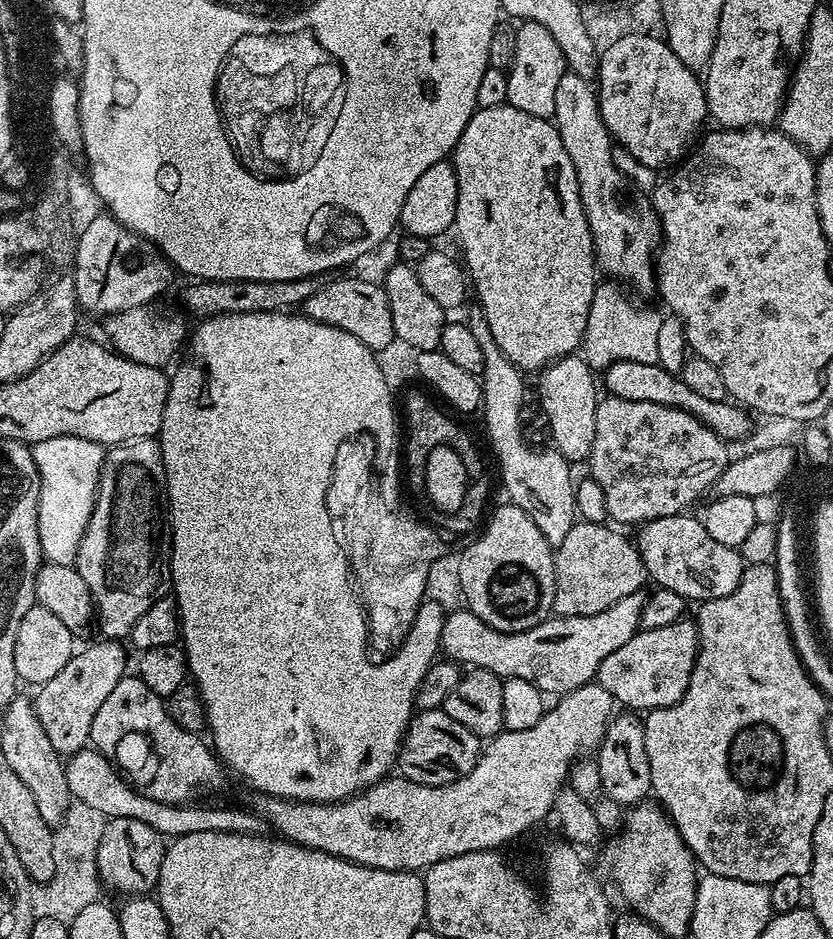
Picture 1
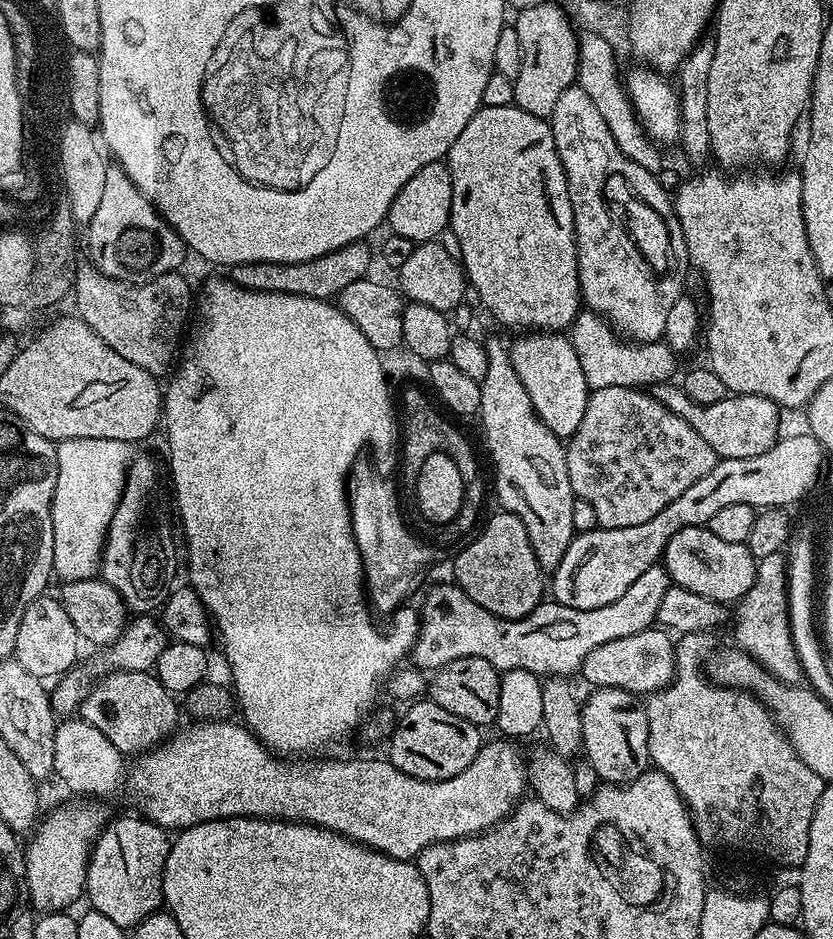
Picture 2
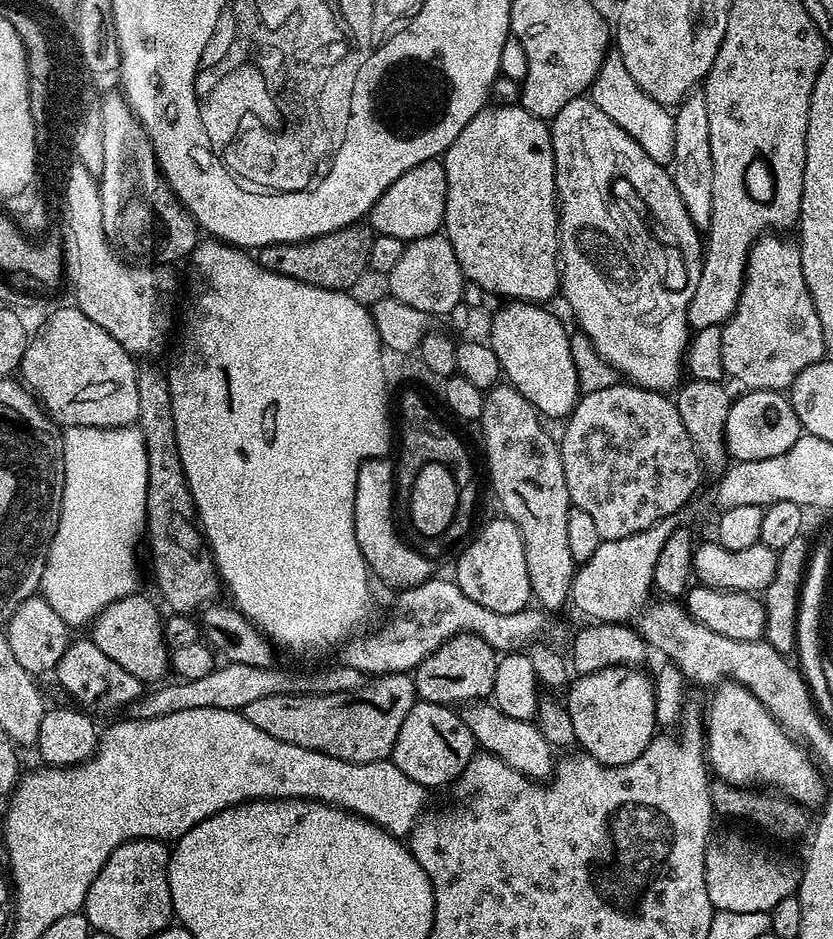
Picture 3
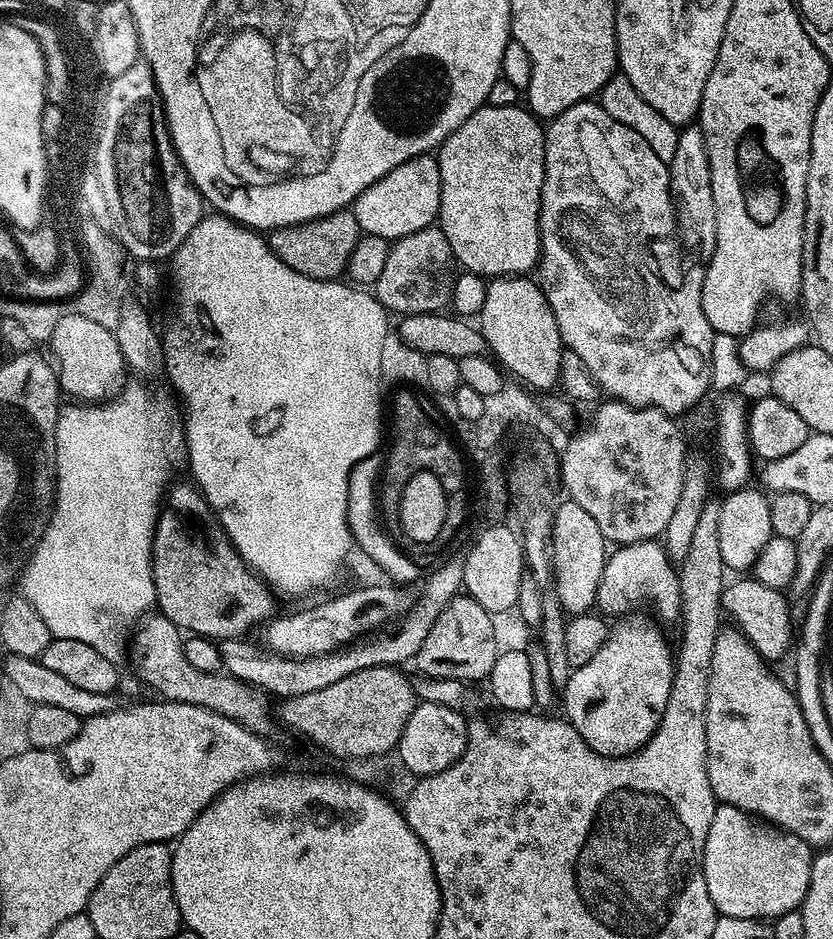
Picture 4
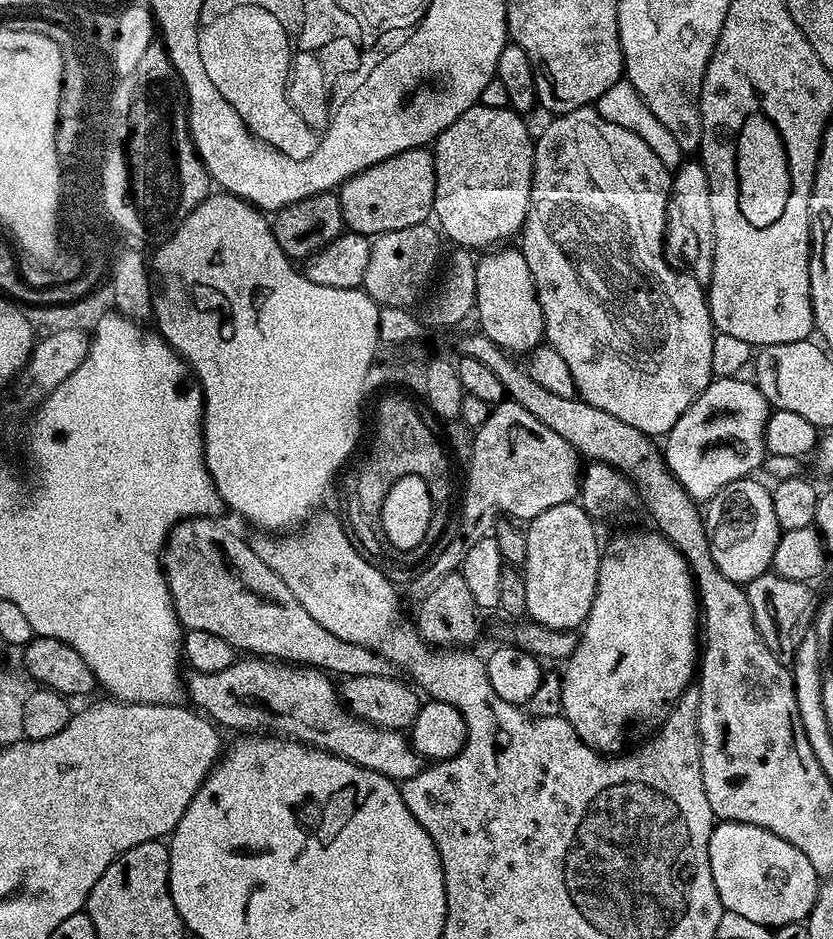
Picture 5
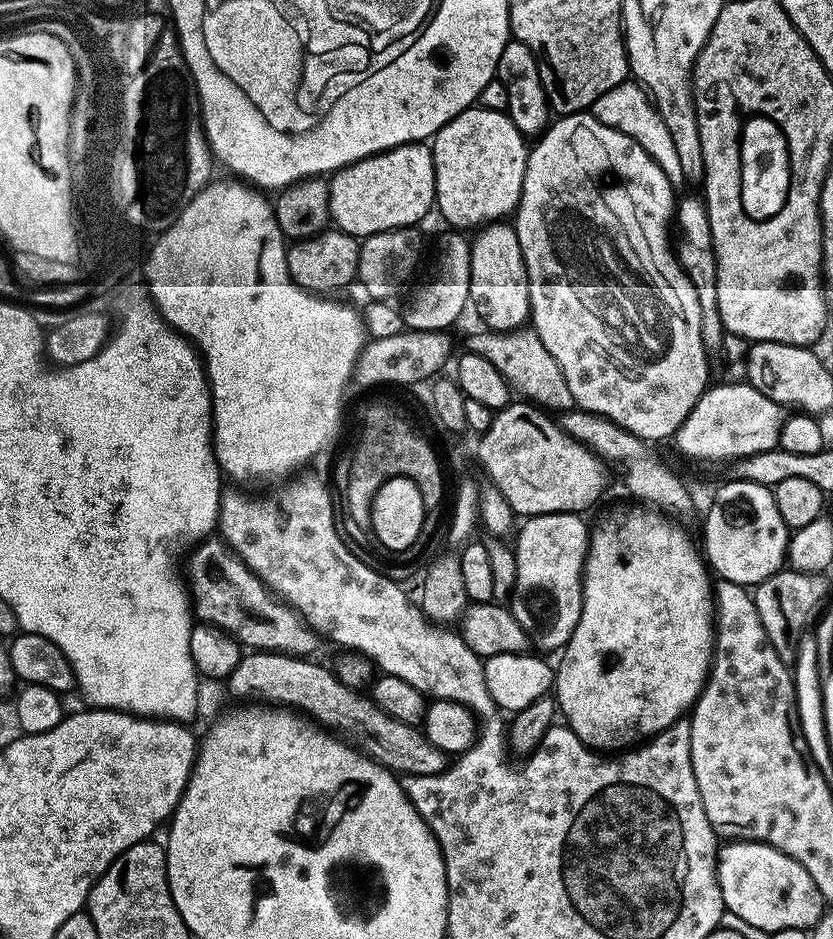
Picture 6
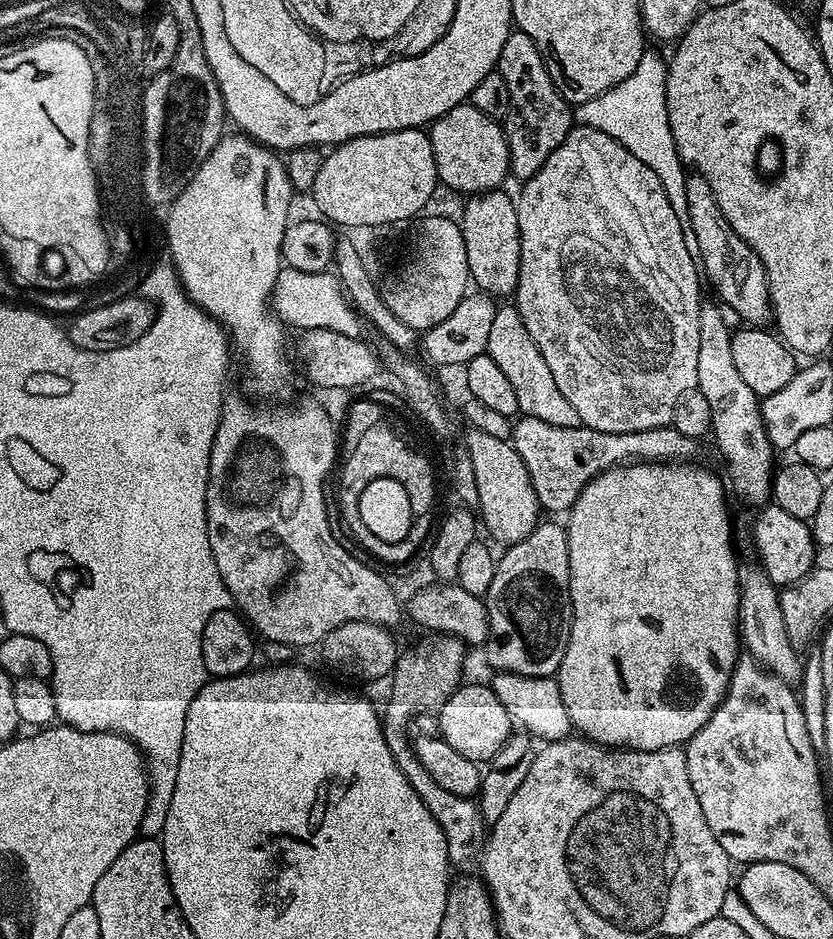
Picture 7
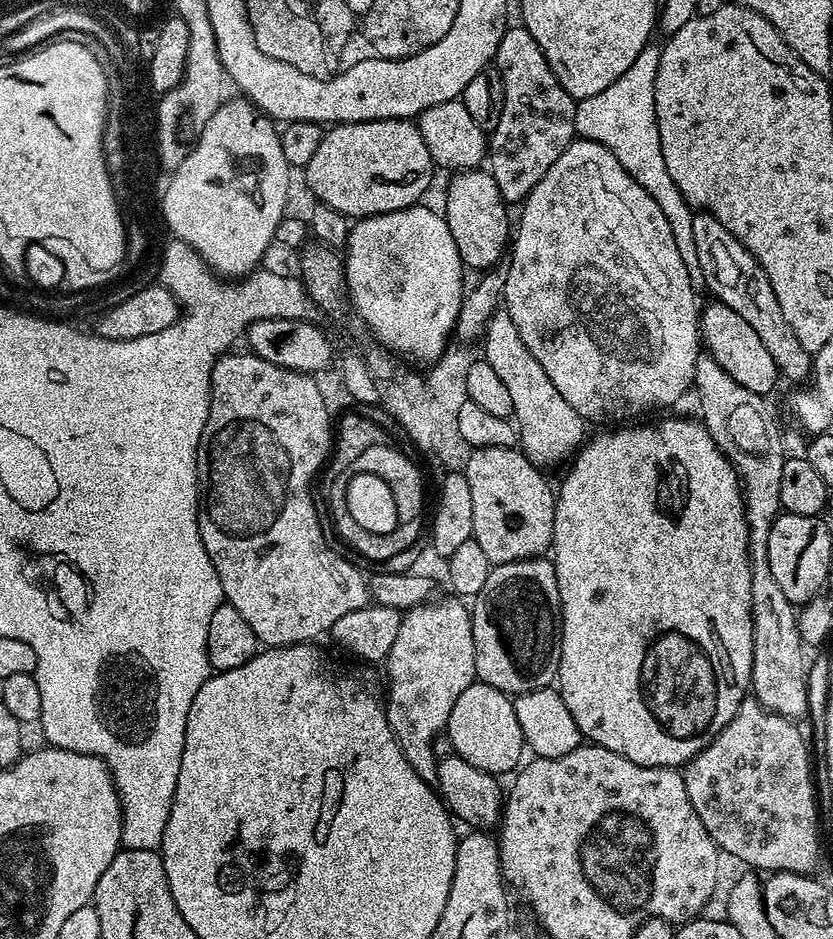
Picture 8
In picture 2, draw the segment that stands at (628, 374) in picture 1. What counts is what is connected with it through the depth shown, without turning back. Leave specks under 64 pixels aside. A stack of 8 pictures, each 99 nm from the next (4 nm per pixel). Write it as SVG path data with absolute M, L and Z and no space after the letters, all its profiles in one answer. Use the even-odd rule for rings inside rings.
M676 382L651 385L651 392L651 399L655 403L679 416L683 423L694 426L694 430L698 430L698 435L713 448L714 454L721 460L754 458L754 454L766 454L766 450L770 450L770 446L781 439L779 420L782 409L770 398L729 394L713 404L699 404Z

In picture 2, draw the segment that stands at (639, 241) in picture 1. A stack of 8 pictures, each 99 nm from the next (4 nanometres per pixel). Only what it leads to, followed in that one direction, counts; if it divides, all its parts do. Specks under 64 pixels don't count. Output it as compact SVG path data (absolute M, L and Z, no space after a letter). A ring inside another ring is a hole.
M579 86L567 88L562 98L558 98L550 123L558 158L566 170L574 210L578 278L583 303L596 315L603 316L621 337L632 342L659 341L666 330L670 306L674 306L681 296L676 292L676 284L656 284L656 280L648 276L648 268L644 268L644 260L636 256L636 248L620 236L620 224L604 216L608 206L600 197L600 180L604 180L604 172L608 172L608 168L624 168L624 172L632 176L632 184L644 192L642 199L649 200L649 204L655 205L668 218L675 238L684 239L673 197L660 185L661 177L657 173L638 166L638 162L632 162L622 154L622 150L618 150L614 134L610 134L610 126L606 126L606 118L598 114L594 102L586 98Z

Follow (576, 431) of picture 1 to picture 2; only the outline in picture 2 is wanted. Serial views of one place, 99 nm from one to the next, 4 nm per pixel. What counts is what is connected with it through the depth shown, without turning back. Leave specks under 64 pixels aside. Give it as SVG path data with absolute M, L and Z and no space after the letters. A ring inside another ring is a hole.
M539 330L517 336L520 337L510 344L514 371L518 373L518 378L522 378L526 394L530 394L536 416L556 436L571 438L582 423L582 414L586 414L590 391L586 374L582 374L582 362L578 362L578 354L574 354L571 339L560 332Z

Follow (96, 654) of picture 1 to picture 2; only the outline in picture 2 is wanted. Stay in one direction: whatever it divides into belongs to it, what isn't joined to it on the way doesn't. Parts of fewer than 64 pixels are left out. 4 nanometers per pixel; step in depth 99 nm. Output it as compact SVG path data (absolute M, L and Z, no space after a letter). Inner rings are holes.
M140 614L135 617L136 621L129 623L125 627L120 637L107 645L103 649L101 656L96 656L93 660L77 663L70 671L64 673L55 681L56 689L53 687L50 692L52 702L52 711L57 717L68 718L79 709L80 704L84 700L85 694L92 689L93 684L100 679L101 676L113 672L152 672L158 662L158 654L162 654L162 650L166 650L166 646L170 643L168 631L159 619L152 614Z

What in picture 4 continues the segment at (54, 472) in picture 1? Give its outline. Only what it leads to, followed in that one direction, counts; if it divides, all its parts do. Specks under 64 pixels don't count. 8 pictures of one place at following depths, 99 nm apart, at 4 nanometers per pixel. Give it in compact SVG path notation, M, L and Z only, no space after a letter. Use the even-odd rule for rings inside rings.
M129 383L121 391L120 395L110 401L99 404L85 404L72 402L61 407L60 417L56 423L56 502L52 509L52 521L42 534L42 538L32 549L28 563L24 565L24 571L18 581L19 591L26 602L38 610L42 622L50 630L53 638L61 640L70 638L78 642L86 642L98 650L106 659L116 662L119 656L126 652L126 645L137 624L153 611L156 603L156 587L152 577L152 539L156 533L156 520L160 517L162 501L166 495L166 489L173 479L172 467L183 461L186 456L184 447L184 426L181 417L172 409L172 404L164 396L155 396L148 388L140 384Z

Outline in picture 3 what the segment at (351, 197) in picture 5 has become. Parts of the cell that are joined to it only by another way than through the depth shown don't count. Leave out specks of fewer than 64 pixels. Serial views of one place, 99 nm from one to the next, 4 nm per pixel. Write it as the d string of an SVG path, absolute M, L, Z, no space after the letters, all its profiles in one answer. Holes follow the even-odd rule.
M439 159L427 160L414 170L406 170L402 178L398 178L374 202L370 213L372 231L390 238L398 238L405 242L435 236L443 229L444 211L446 210L446 170Z

